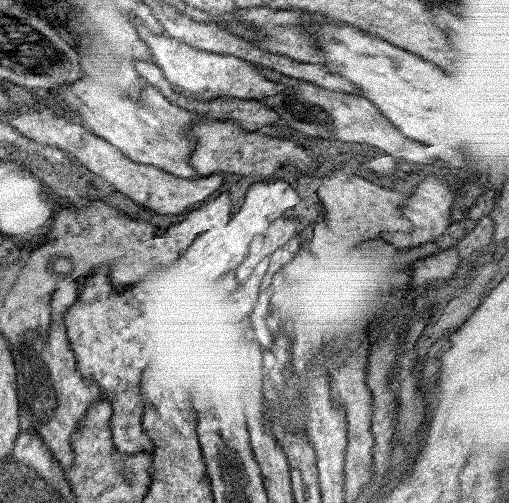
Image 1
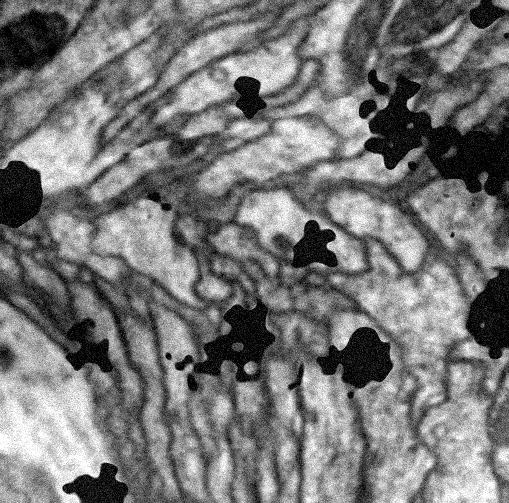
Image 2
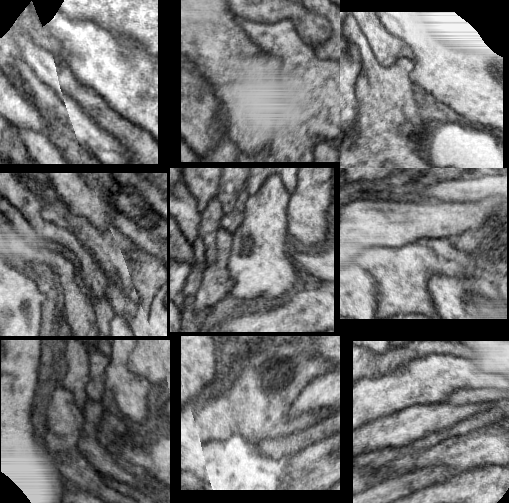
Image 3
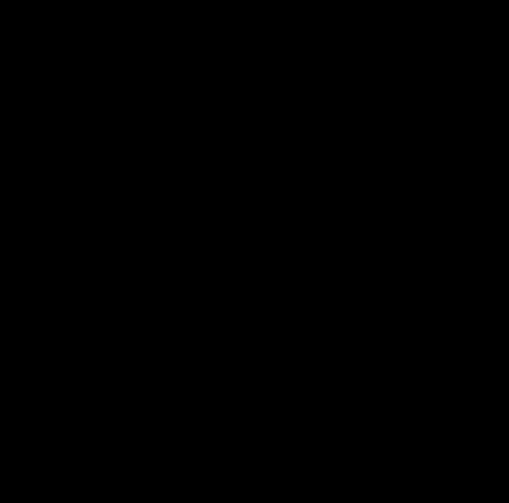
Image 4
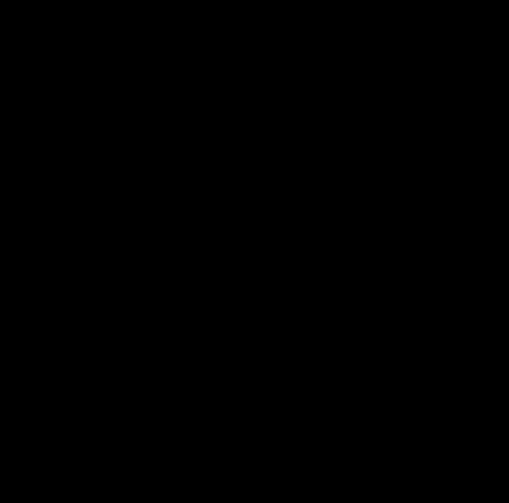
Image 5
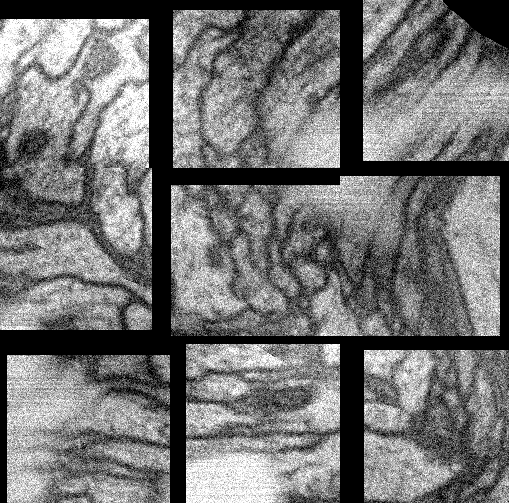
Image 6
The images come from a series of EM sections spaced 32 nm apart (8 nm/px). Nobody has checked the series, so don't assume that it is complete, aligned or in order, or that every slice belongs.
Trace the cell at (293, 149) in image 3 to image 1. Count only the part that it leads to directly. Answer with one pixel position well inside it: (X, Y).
(114, 329)

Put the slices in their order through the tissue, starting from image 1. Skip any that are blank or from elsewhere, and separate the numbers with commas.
1, 6, 2, 3

